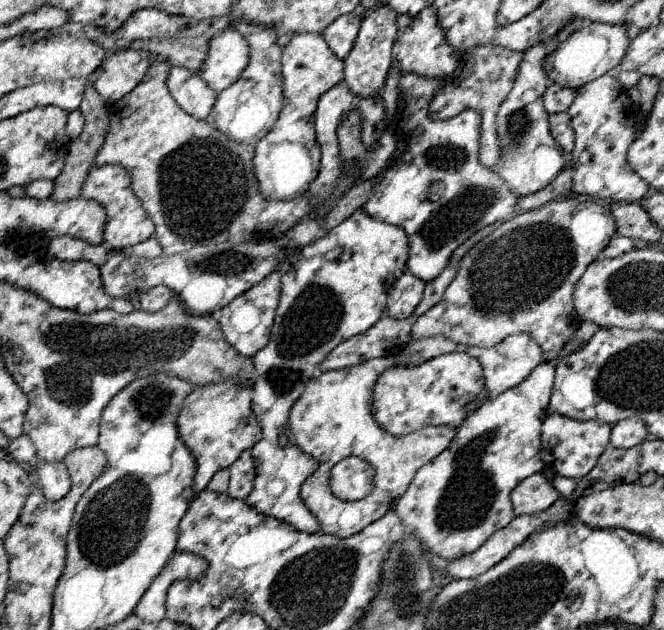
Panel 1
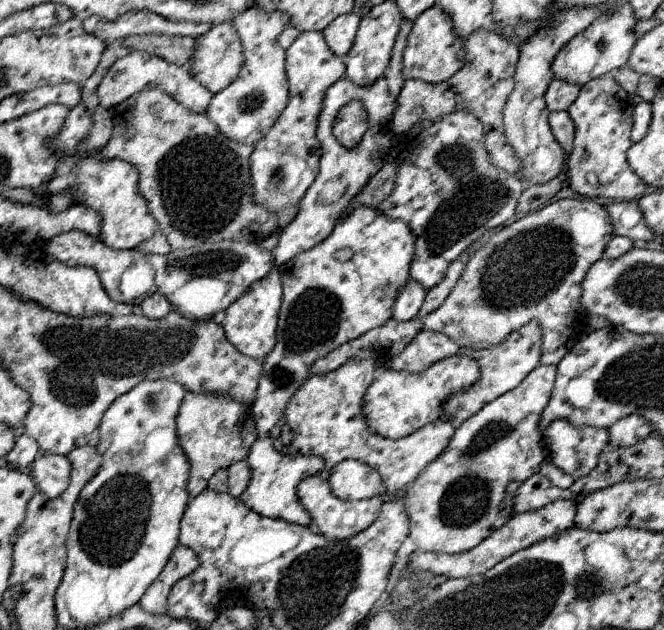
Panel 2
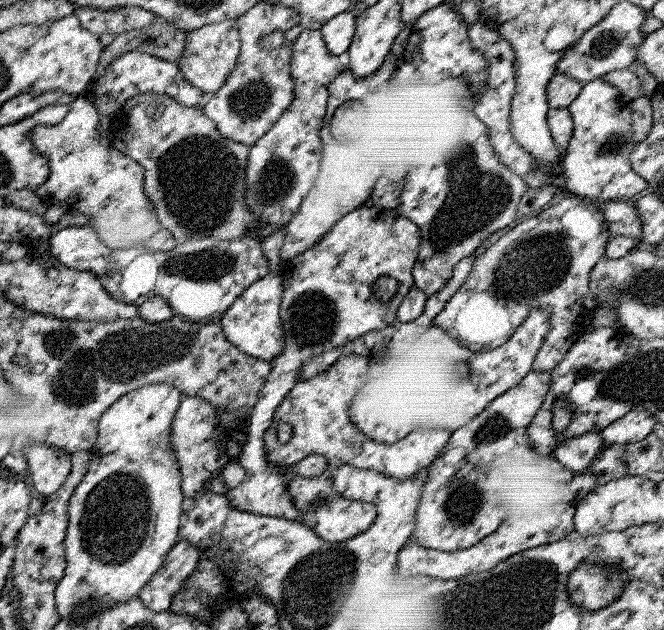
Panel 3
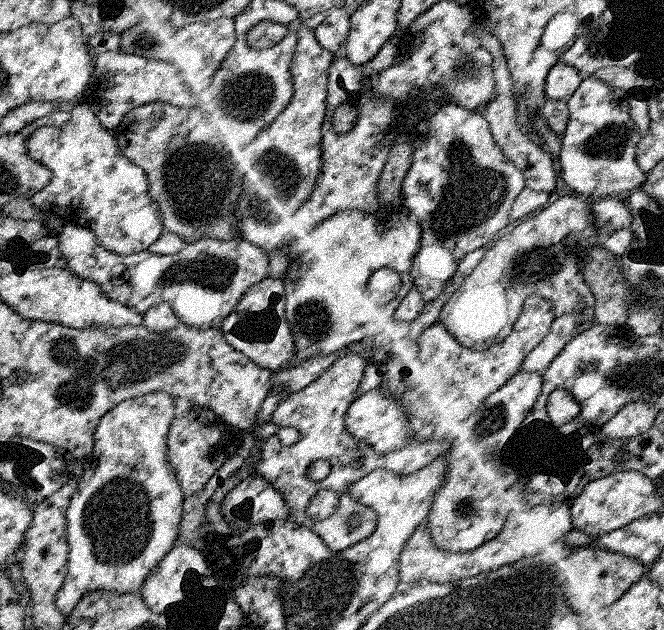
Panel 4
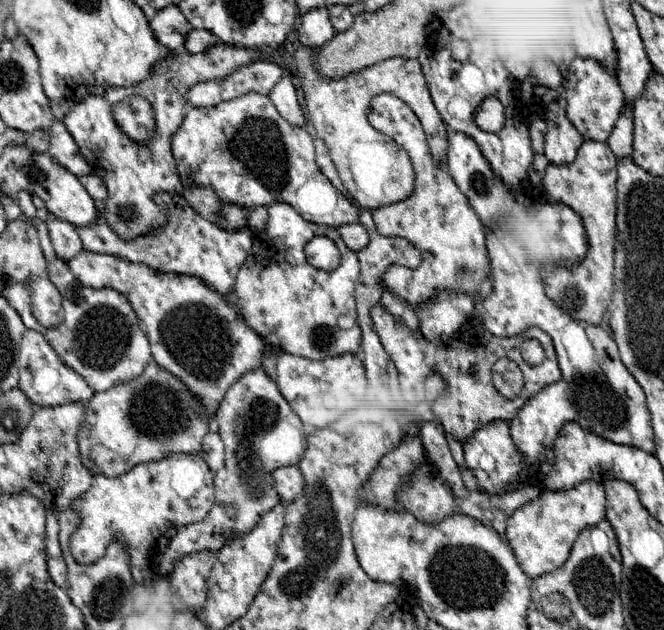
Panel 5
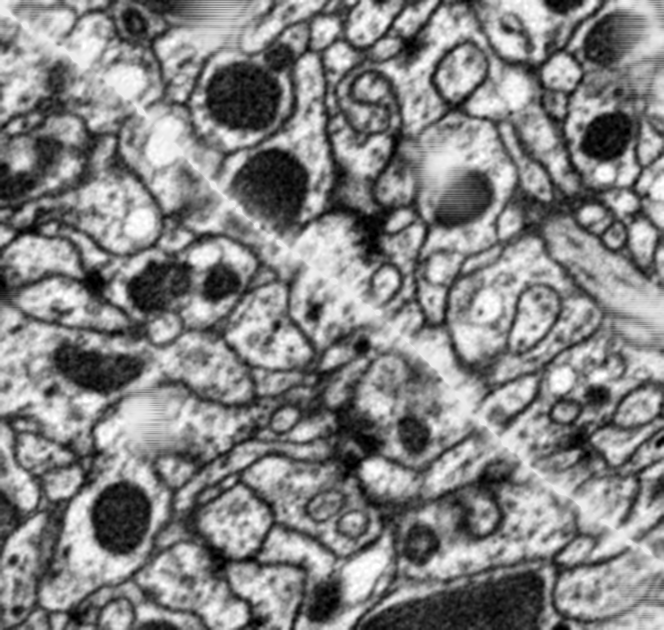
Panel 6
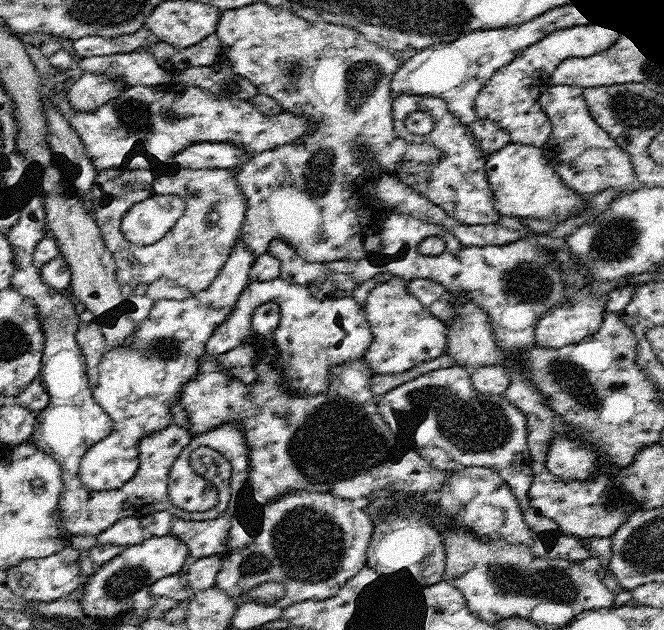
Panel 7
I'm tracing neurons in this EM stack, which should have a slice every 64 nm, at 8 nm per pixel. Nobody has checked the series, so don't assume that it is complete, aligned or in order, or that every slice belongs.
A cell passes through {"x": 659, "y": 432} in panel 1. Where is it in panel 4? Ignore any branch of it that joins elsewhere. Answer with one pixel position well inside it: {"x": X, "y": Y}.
{"x": 603, "y": 369}

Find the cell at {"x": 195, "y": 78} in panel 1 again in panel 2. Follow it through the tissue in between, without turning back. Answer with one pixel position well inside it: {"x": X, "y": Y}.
{"x": 137, "y": 71}

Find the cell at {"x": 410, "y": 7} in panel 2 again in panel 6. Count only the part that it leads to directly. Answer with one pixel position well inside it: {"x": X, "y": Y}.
{"x": 413, "y": 18}

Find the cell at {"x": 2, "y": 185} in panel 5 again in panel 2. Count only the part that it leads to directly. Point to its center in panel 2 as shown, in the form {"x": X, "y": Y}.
{"x": 379, "y": 29}

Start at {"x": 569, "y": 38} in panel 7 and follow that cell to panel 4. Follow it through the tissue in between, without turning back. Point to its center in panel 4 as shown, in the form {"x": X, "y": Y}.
{"x": 262, "y": 599}

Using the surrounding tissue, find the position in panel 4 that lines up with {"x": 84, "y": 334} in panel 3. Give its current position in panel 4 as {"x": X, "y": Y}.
{"x": 87, "y": 338}

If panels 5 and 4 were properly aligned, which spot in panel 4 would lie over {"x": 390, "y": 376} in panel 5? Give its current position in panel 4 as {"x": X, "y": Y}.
{"x": 292, "y": 392}

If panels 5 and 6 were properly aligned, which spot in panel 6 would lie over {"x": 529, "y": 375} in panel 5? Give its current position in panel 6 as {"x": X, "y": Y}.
{"x": 332, "y": 524}

